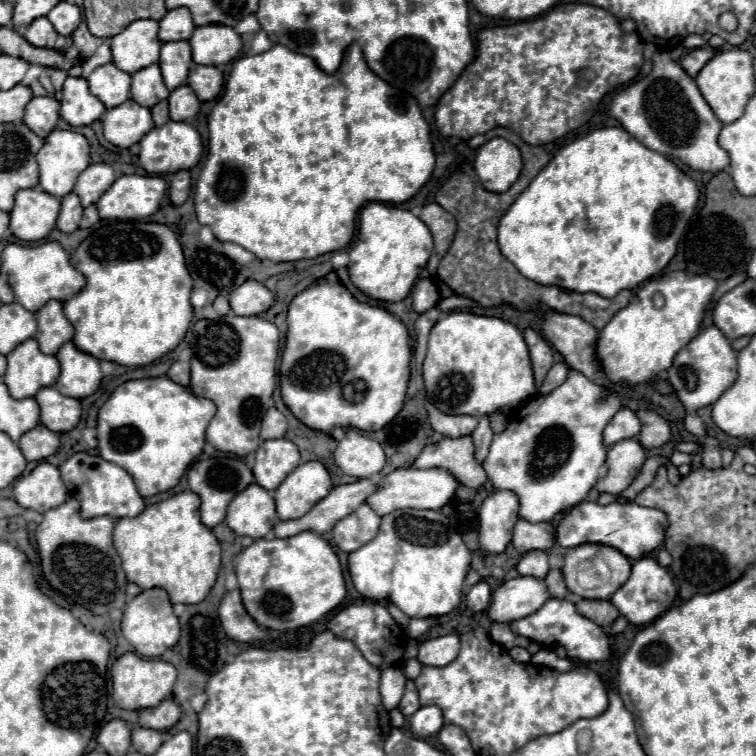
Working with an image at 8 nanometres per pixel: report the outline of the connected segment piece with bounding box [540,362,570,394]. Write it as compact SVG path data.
M556 362L556 364L550 368L550 372L546 374L540 394L548 394L548 392L552 392L554 388L558 388L558 386L566 380L568 370L570 370L570 368L568 368L568 364L566 364L566 362Z

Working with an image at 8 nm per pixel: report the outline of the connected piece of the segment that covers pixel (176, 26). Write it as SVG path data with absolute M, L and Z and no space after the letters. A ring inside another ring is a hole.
M174 8L160 20L160 32L158 38L162 42L174 42L174 40L190 40L194 32L194 22L188 8Z

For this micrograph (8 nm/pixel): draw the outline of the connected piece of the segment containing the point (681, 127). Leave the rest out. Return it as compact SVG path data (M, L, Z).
M658 50L652 60L654 68L646 78L632 82L612 98L612 118L616 118L628 132L632 132L636 140L648 144L648 148L664 152L664 156L672 156L692 170L724 170L728 166L728 152L718 146L722 122L714 116L712 108L702 98L696 82L680 68L678 62L668 56L668 52Z

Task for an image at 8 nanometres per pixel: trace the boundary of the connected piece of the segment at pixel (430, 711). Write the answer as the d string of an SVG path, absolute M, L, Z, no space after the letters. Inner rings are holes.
M424 706L410 716L410 726L412 726L412 732L420 738L434 736L444 726L442 710L438 706Z

